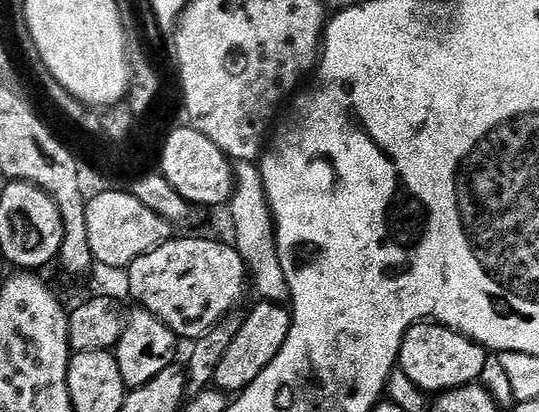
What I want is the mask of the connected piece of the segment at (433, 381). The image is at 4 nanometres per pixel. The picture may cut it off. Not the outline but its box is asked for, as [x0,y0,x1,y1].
[398,323,489,395]

